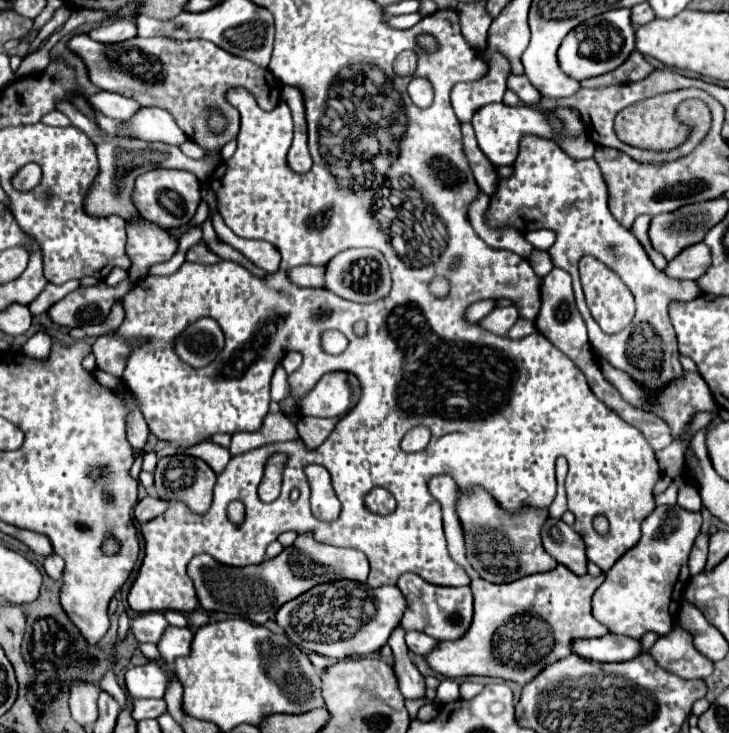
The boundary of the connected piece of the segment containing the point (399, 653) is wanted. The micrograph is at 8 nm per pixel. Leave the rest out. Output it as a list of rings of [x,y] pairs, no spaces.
[[[397,627],[393,631],[393,635],[389,637],[389,647],[393,649],[393,671],[397,673],[397,681],[401,685],[401,693],[405,699],[415,699],[415,697],[423,697],[425,695],[425,681],[423,675],[419,673],[419,669],[413,665],[413,661],[409,659],[409,651],[405,645],[405,631],[403,627]]]

